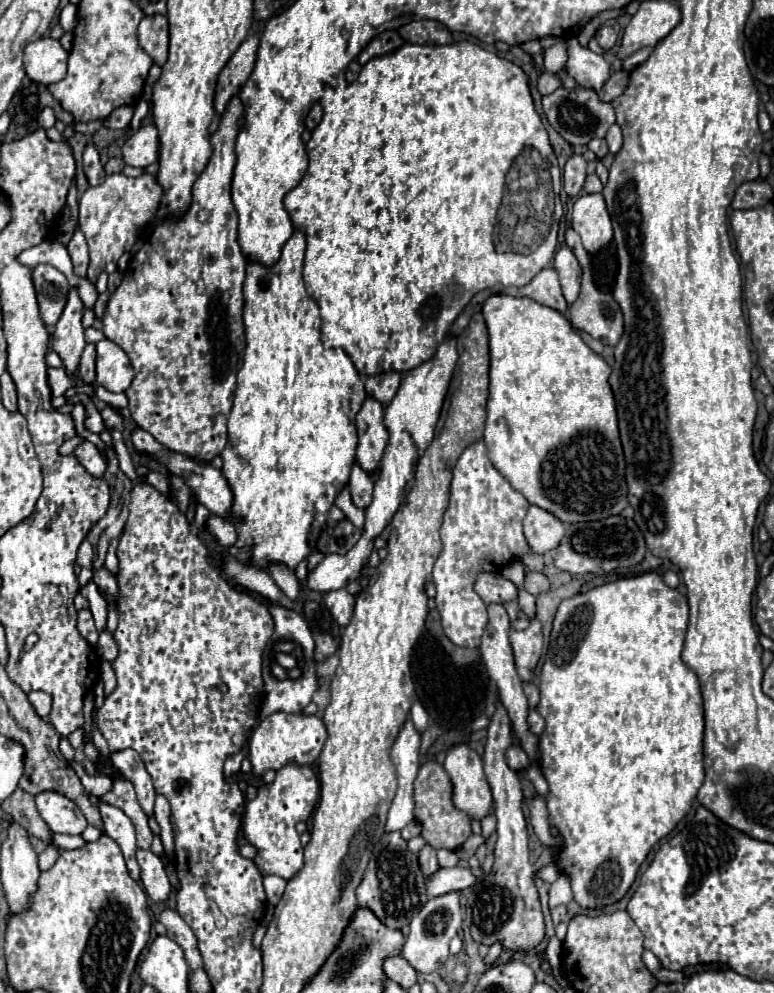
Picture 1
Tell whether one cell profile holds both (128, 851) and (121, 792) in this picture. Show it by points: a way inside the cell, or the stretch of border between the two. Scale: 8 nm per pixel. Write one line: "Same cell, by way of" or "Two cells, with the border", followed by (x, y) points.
Two cells, with the border (101, 802), (108, 802), (108, 805), (119, 807), (132, 820), (137, 835), (137, 848)

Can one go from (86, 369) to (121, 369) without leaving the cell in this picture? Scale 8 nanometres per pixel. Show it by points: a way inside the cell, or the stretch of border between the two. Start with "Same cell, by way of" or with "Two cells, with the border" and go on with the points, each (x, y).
Two cells, with the border (95, 344), (95, 381)

